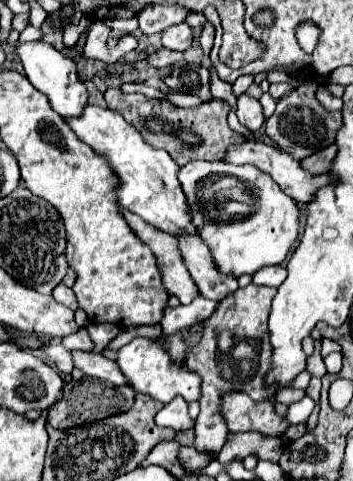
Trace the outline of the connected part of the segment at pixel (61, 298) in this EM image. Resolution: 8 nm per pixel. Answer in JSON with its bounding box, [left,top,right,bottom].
[53,283,77,309]

